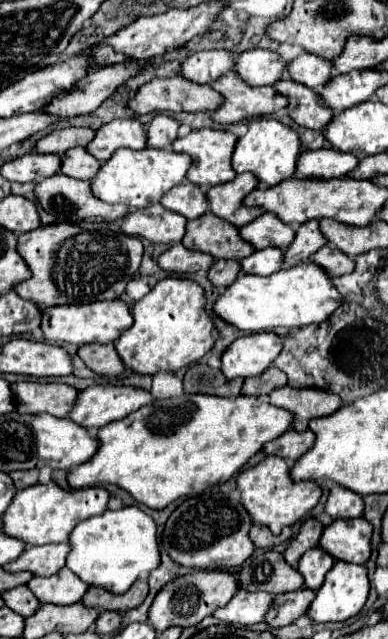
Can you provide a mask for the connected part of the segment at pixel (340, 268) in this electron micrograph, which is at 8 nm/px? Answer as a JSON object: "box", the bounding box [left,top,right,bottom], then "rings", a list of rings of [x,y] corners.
{"box":[310,244,354,278],"rings":[[[328,244],[322,246],[318,252],[314,252],[310,256],[310,260],[314,264],[318,264],[330,278],[348,274],[348,272],[352,272],[352,266],[354,266],[352,258],[348,258],[346,254],[340,254],[340,250],[336,250],[334,246],[328,246]]]}

